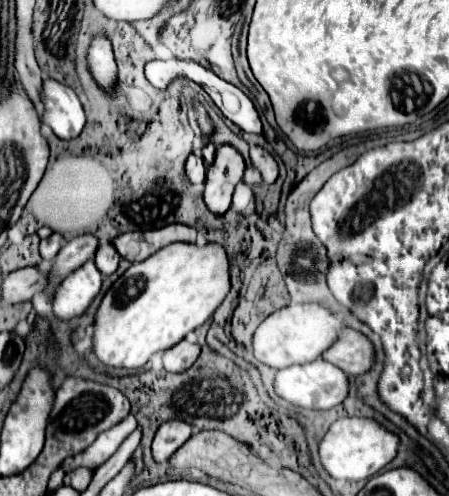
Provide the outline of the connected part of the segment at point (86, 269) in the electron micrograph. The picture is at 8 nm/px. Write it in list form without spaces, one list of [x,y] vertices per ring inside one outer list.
[[[86,262],[58,284],[52,296],[52,312],[58,320],[82,316],[102,286],[102,274],[94,262]]]

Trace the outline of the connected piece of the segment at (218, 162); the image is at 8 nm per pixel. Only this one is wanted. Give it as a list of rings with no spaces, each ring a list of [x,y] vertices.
[[[229,144],[218,146],[214,162],[208,168],[204,202],[214,214],[224,214],[232,202],[232,192],[244,176],[244,159]]]

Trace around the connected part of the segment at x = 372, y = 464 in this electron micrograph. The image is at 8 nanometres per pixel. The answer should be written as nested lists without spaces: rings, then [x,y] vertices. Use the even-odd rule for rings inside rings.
[[[352,416],[352,418],[340,418],[336,420],[324,440],[320,442],[320,460],[324,468],[330,472],[330,476],[338,480],[362,480],[370,478],[376,472],[380,472],[388,462],[392,462],[398,454],[400,438],[392,432],[388,432],[382,424],[378,424],[372,418]]]

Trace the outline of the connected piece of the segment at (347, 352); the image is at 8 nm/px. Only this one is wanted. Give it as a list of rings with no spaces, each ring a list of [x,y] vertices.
[[[344,328],[338,342],[324,352],[324,360],[342,368],[348,376],[362,376],[374,366],[376,352],[362,332]]]

